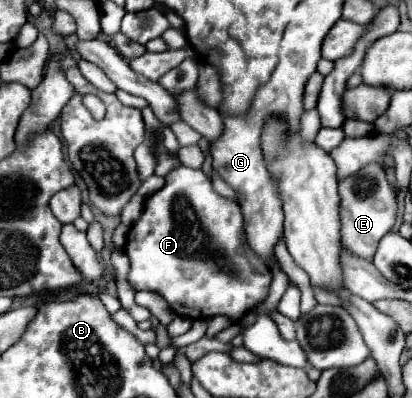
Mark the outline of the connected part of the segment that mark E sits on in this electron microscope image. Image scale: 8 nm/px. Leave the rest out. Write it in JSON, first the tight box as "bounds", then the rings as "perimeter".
{"bounds":[338,164,396,262],"perimeter":[[[370,164],[370,168],[366,166],[358,174],[340,180],[338,192],[342,198],[342,244],[352,256],[372,262],[380,238],[388,234],[396,222],[396,194],[378,164]]]}

